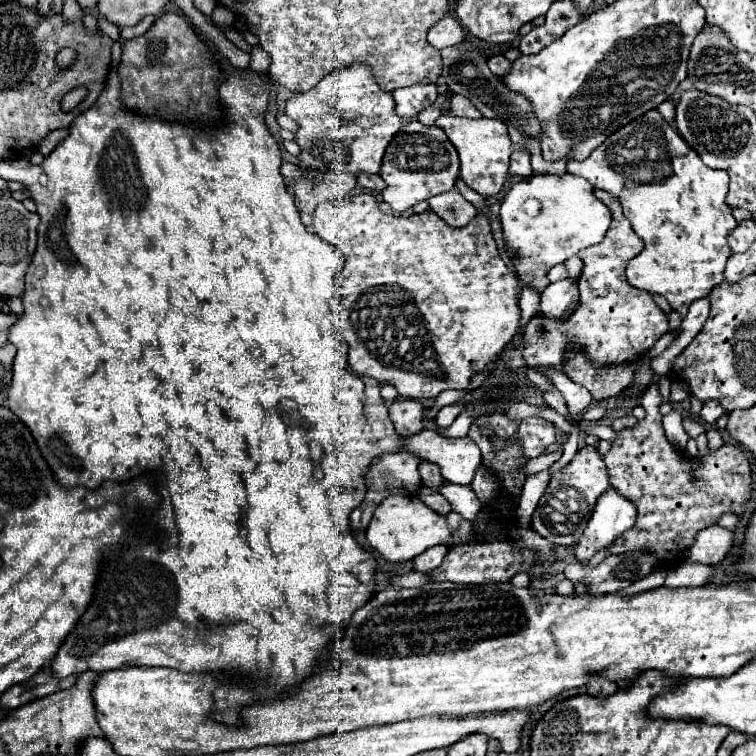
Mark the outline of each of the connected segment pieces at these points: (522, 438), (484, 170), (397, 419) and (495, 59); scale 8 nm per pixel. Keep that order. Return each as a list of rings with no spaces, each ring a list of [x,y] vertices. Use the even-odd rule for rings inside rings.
[[[527,417],[521,421],[517,437],[525,449],[525,457],[533,459],[555,443],[555,427],[541,417]]]
[[[441,115],[435,125],[441,127],[447,133],[449,141],[455,145],[461,159],[461,177],[467,183],[467,187],[483,197],[495,197],[503,189],[511,155],[511,139],[507,135],[505,123],[499,119],[485,119],[485,117],[467,119]]]
[[[397,399],[389,405],[389,415],[396,432],[402,437],[412,436],[423,429],[424,408],[415,399]]]
[[[493,55],[493,57],[489,59],[489,69],[491,69],[491,73],[495,73],[497,77],[503,77],[503,75],[509,71],[509,67],[511,67],[511,61],[505,59],[503,55]]]

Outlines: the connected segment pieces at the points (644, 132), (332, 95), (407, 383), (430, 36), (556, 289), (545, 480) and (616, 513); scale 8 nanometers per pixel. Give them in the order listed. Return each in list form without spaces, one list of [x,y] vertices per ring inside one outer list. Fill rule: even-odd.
[[[653,109],[643,117],[631,121],[629,125],[621,127],[587,159],[567,161],[567,171],[587,179],[593,187],[609,191],[613,197],[617,197],[633,231],[643,239],[645,249],[627,265],[629,285],[663,295],[669,301],[671,309],[683,317],[693,301],[707,297],[709,291],[725,279],[723,271],[727,259],[731,257],[727,237],[737,225],[731,209],[725,203],[729,175],[725,171],[703,165],[701,157],[689,145],[685,145],[685,141],[681,141],[677,129],[671,127],[659,111]]]
[[[369,65],[341,67],[321,79],[317,87],[305,93],[295,93],[287,101],[285,111],[299,123],[297,143],[301,147],[299,165],[319,171],[343,171],[343,173],[379,173],[383,153],[395,133],[401,129],[403,119],[395,113],[395,99],[383,91]],[[335,141],[335,143],[313,143]]]
[[[359,193],[317,205],[311,227],[347,259],[345,269],[335,279],[335,301],[349,313],[339,333],[349,343],[349,365],[357,375],[373,377],[381,385],[393,385],[401,397],[409,397],[409,393],[441,393],[453,387],[469,387],[471,375],[493,363],[491,375],[495,383],[513,385],[511,371],[495,361],[495,355],[517,333],[521,287],[515,271],[501,259],[491,235],[491,223],[483,213],[467,227],[455,229],[431,209],[411,217],[383,213],[369,193]]]
[[[445,17],[441,19],[435,27],[431,27],[431,31],[427,33],[427,41],[433,47],[451,47],[451,45],[459,45],[465,41],[465,31],[459,25],[457,19],[453,17]]]
[[[575,279],[551,283],[541,295],[541,311],[545,317],[563,321],[573,315],[579,305],[579,291]]]
[[[549,471],[533,473],[533,475],[527,477],[525,487],[523,487],[523,495],[521,495],[519,505],[517,505],[517,523],[519,523],[519,527],[529,527],[531,513],[535,511],[535,505],[541,499],[541,495],[543,495],[545,487],[549,485],[549,481],[551,481]]]
[[[609,487],[607,493],[597,499],[593,517],[589,519],[583,537],[575,545],[573,555],[579,561],[589,561],[599,549],[611,547],[619,533],[631,529],[635,525],[635,517],[635,505],[629,499],[621,497],[613,487]]]

